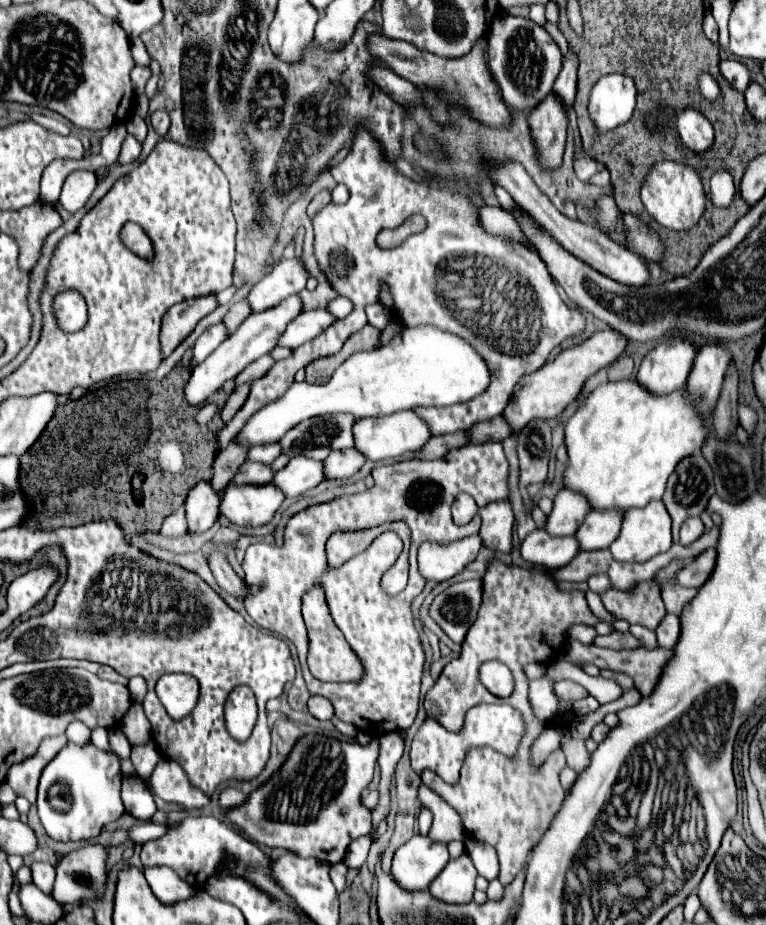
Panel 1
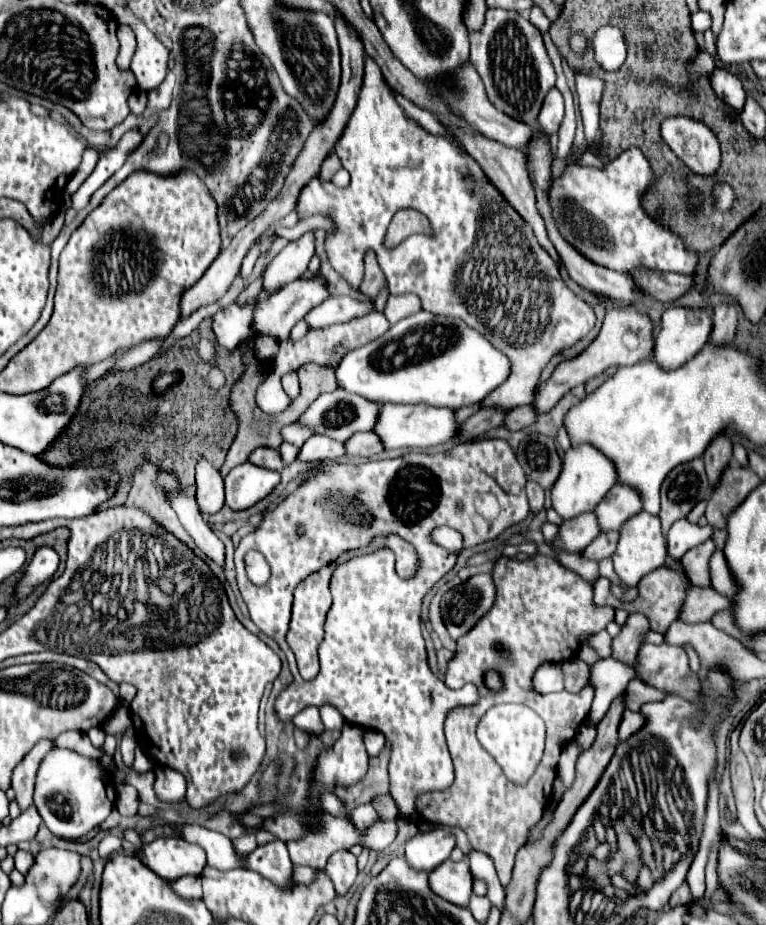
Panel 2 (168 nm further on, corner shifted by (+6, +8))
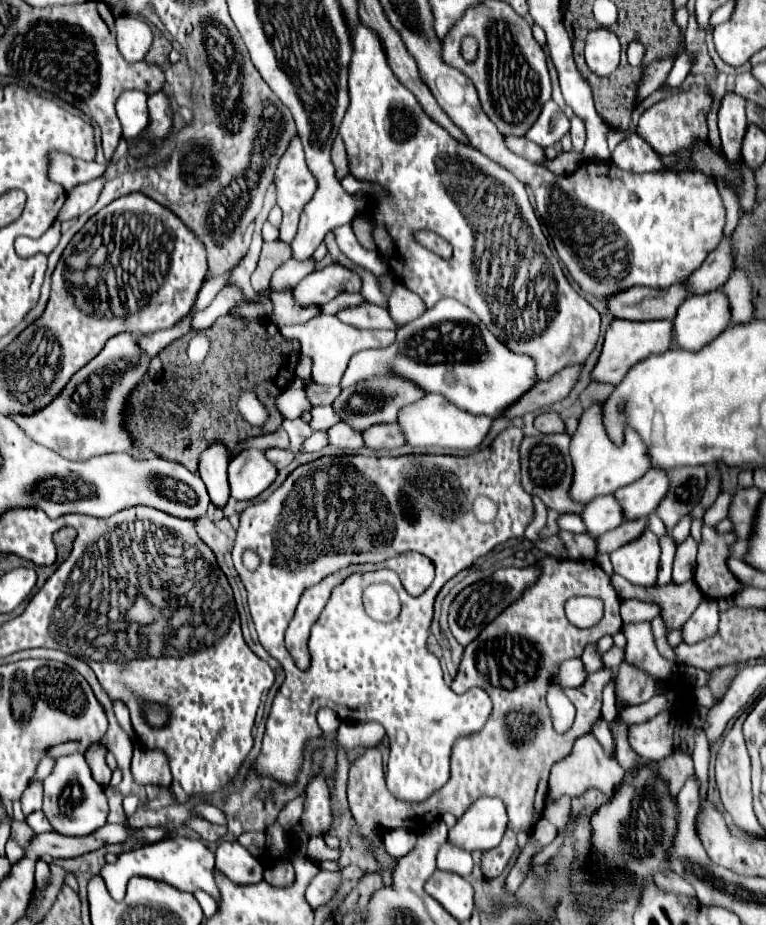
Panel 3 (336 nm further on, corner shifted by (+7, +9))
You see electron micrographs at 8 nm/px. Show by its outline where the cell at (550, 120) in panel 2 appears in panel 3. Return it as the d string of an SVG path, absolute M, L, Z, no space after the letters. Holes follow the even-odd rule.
M550 99L538 117L538 121L528 129L526 137L538 143L540 147L548 147L552 143L558 143L570 129L568 117L562 113L562 109Z

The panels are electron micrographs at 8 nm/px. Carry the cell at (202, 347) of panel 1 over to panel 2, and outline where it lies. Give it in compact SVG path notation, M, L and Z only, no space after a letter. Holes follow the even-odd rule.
M261 290L253 300L247 300L243 306L233 302L227 308L219 310L213 316L213 332L217 342L225 348L235 348L237 344L255 338L253 334L253 310L261 300L267 300L273 292Z

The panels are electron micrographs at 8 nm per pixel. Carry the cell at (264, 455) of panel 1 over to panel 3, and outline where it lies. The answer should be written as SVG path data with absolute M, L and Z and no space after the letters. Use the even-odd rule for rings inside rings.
M316 407L312 409L312 419L310 419L310 429L316 433L316 431L326 431L330 429L332 425L336 425L340 419L338 415L332 411L332 407Z

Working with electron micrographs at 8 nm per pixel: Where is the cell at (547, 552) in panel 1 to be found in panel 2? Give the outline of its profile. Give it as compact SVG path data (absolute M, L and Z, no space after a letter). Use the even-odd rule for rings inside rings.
M585 512L581 516L575 516L573 520L565 520L561 524L555 546L565 548L567 552L581 552L599 534L601 534L601 528L599 528L595 512Z

